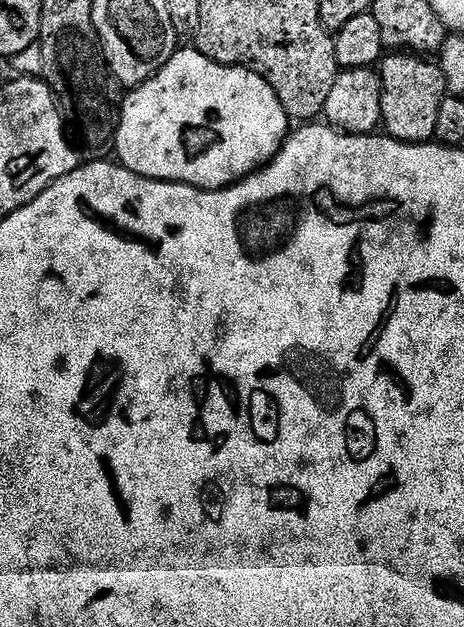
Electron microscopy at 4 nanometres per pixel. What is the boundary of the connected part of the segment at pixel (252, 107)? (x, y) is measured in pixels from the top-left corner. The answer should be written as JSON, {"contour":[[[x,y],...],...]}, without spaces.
{"contour":[[[192,46],[181,47],[158,74],[129,92],[132,93],[122,100],[114,156],[116,152],[115,159],[125,168],[151,180],[168,180],[172,184],[189,184],[217,192],[269,164],[290,135],[290,117],[282,102],[278,102],[278,94],[274,94],[264,79],[245,68],[214,62]]]}

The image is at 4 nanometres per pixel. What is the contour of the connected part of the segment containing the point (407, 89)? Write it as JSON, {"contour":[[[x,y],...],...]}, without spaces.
{"contour":[[[405,51],[388,54],[378,65],[382,81],[382,128],[389,136],[407,144],[426,144],[436,135],[438,110],[448,95],[446,78],[442,78],[439,63],[420,54]]]}

